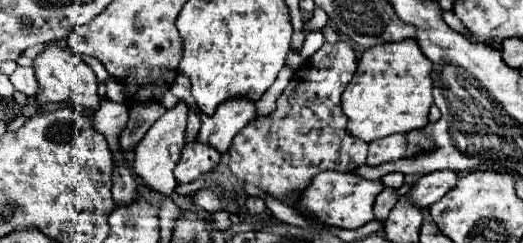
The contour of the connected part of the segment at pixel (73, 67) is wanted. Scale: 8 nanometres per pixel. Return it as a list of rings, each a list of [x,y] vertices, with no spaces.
[[[56,42],[46,44],[46,48],[34,60],[34,72],[36,72],[36,80],[38,80],[36,100],[40,104],[72,102],[76,112],[80,112],[82,116],[86,116],[86,110],[96,110],[98,108],[100,96],[96,92],[96,88],[98,88],[96,74],[68,46],[58,46]]]

